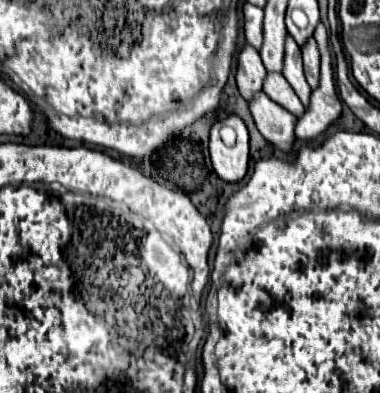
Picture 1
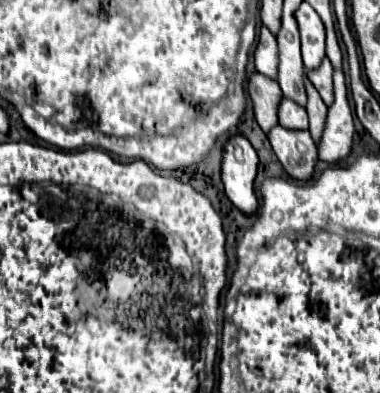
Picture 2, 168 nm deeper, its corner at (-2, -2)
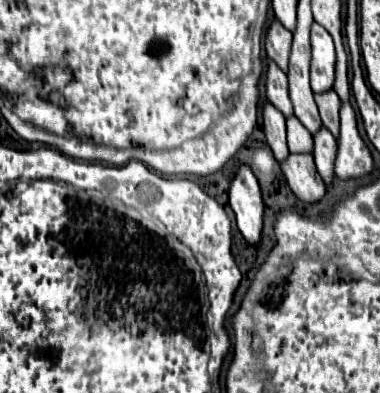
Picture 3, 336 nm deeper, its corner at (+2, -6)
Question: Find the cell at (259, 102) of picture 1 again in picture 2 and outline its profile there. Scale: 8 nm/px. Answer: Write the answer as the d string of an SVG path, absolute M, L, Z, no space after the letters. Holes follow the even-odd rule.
M280 125L268 133L272 149L282 163L284 171L298 181L310 181L318 161L316 143L308 131L290 131Z

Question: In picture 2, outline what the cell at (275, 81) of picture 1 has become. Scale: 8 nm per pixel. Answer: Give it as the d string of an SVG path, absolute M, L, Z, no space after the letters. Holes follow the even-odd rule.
M282 99L280 101L280 125L282 127L288 127L292 131L302 131L302 129L308 129L308 115L306 115L306 109L300 107L298 103L290 101L290 99Z

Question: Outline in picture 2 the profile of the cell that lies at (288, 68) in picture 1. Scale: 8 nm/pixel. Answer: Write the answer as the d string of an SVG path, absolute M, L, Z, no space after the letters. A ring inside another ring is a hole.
M306 79L306 91L308 91L306 111L308 111L308 117L310 117L310 135L316 141L316 139L320 139L320 131L324 131L324 119L326 119L328 107L324 105L318 91L314 89L314 85L308 79Z

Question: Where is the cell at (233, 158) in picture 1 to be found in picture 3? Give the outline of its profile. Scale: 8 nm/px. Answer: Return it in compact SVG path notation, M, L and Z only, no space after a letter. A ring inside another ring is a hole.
M248 165L238 167L228 189L228 203L236 215L240 233L248 243L256 245L262 233L264 203L262 203L258 179Z

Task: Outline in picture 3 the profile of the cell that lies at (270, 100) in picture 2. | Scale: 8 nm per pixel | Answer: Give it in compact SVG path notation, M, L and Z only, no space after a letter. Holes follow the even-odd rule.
M266 101L262 107L262 125L266 143L270 145L274 157L278 161L284 161L290 153L286 147L286 117L280 115L280 111L270 101Z

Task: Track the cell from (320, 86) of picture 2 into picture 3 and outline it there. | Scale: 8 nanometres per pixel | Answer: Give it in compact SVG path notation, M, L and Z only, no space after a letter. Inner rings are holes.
M328 89L328 93L316 93L314 99L316 99L316 105L320 109L320 117L322 117L324 127L330 129L330 133L336 137L338 135L338 125L340 125L340 119L338 119L340 99L338 99L336 91Z

